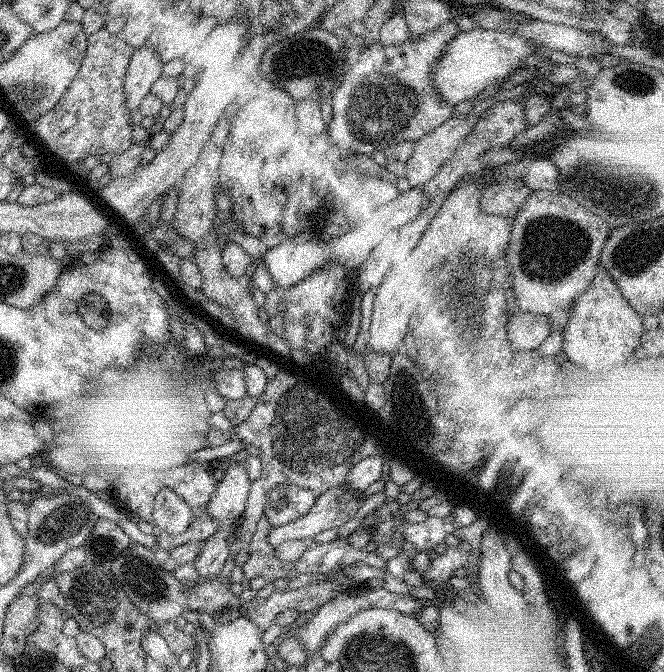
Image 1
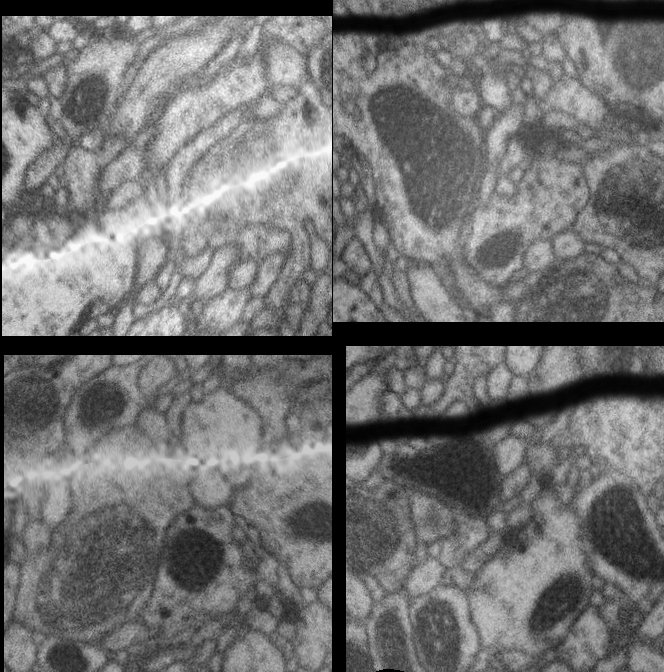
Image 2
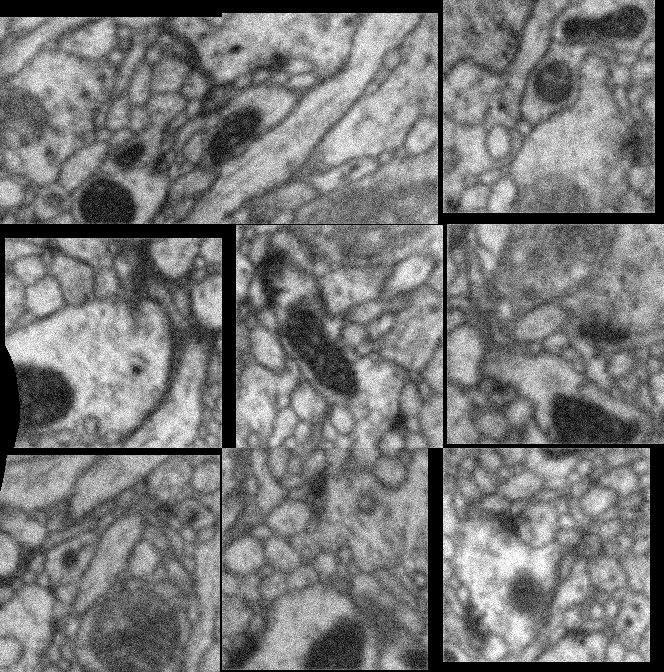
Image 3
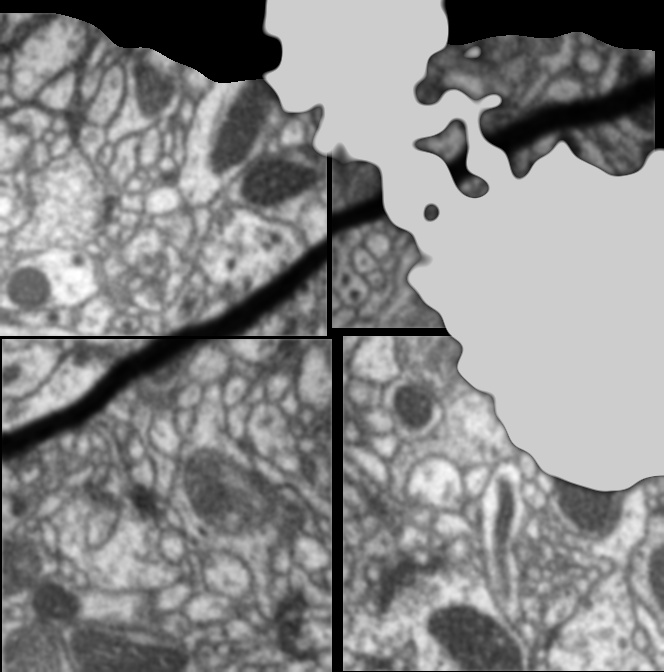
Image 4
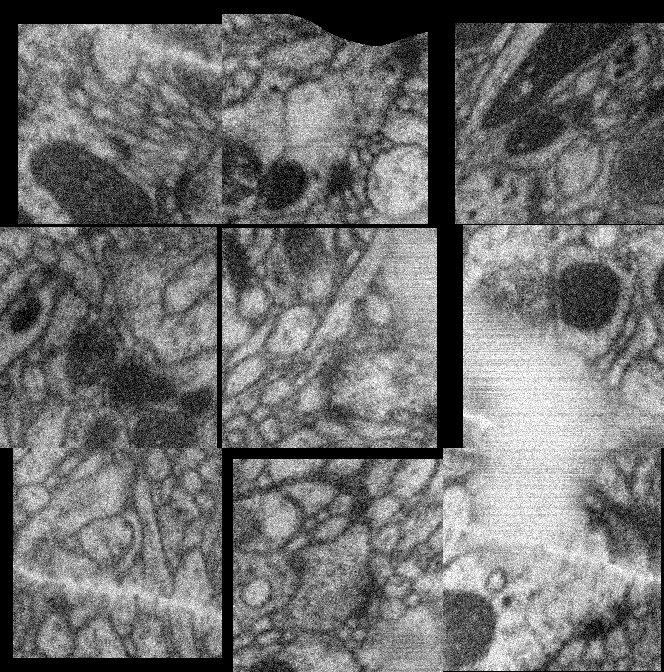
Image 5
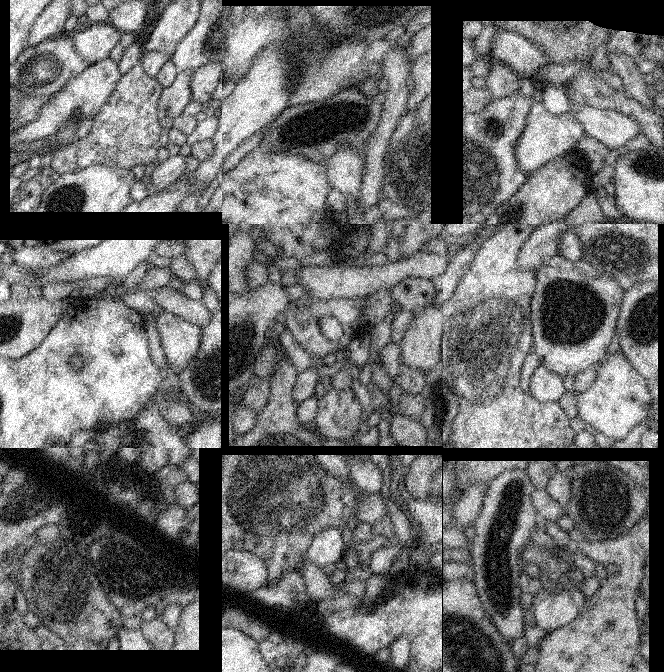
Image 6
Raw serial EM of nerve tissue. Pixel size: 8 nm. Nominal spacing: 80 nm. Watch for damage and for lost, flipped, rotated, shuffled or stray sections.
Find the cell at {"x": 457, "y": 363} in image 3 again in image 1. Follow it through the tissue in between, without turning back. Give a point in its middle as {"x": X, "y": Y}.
{"x": 394, "y": 301}

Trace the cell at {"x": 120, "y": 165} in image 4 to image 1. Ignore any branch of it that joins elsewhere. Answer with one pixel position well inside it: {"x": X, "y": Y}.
{"x": 145, "y": 69}

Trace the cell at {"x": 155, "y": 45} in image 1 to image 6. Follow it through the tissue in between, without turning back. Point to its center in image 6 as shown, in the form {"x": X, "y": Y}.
{"x": 205, "y": 80}

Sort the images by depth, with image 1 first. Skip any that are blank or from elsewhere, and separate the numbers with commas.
1, 6, 4, 5, 2, 3

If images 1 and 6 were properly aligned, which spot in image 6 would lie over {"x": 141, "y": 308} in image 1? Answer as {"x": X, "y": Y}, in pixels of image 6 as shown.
{"x": 123, "y": 362}

